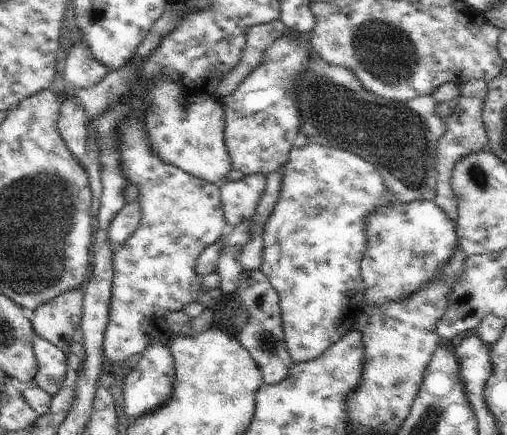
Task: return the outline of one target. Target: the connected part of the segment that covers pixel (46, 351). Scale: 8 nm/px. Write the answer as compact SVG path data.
M39 335L33 339L33 349L38 369L33 381L21 383L20 389L39 388L48 395L55 396L63 388L67 377L67 352Z

